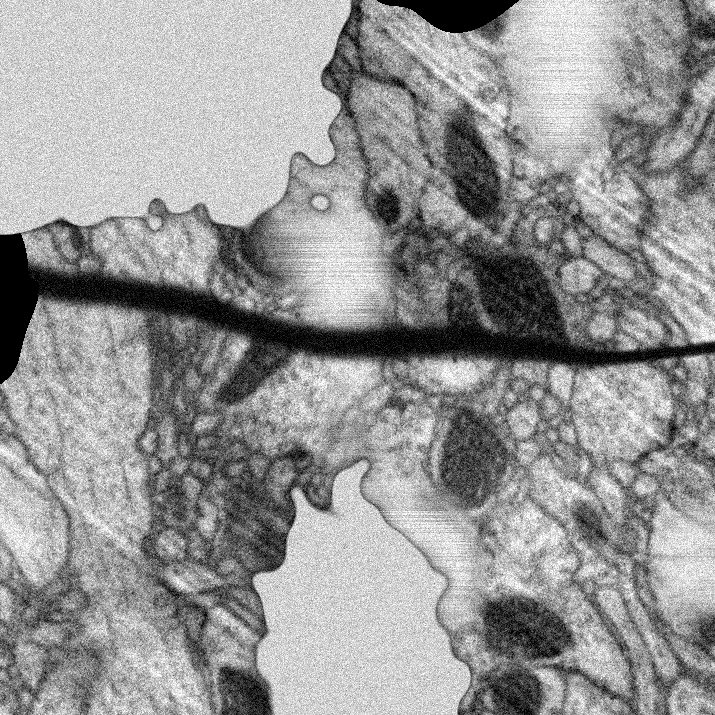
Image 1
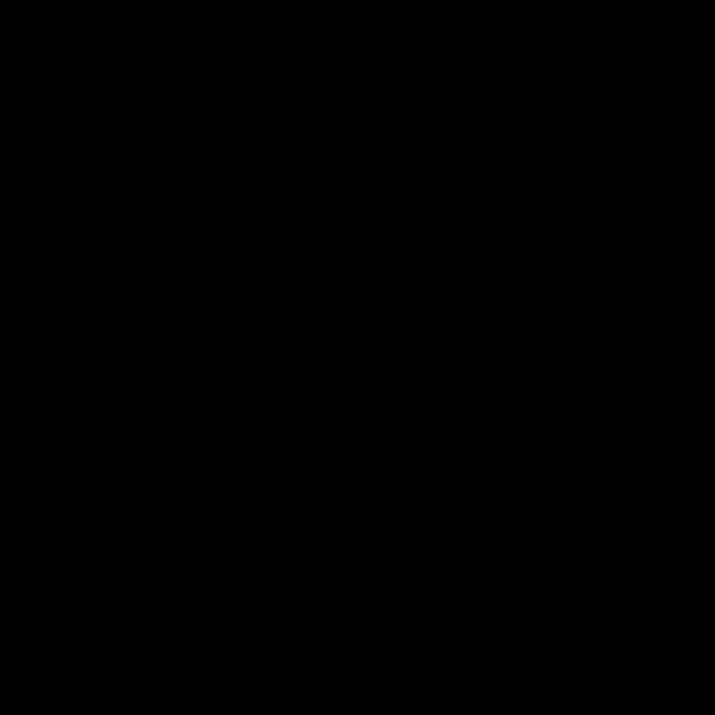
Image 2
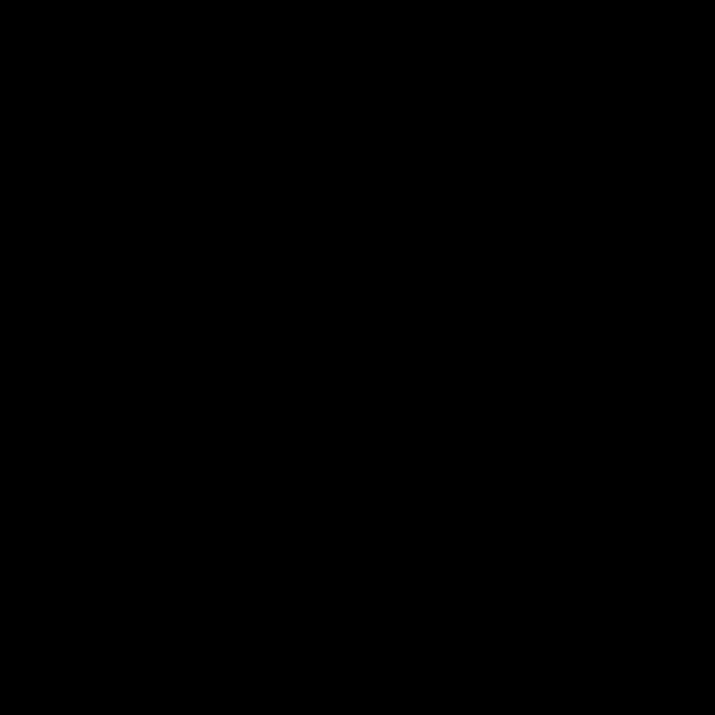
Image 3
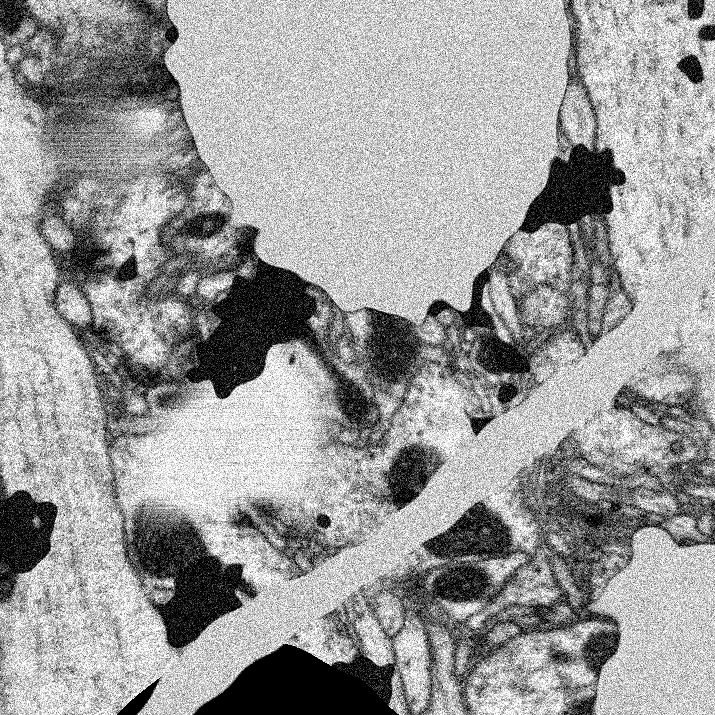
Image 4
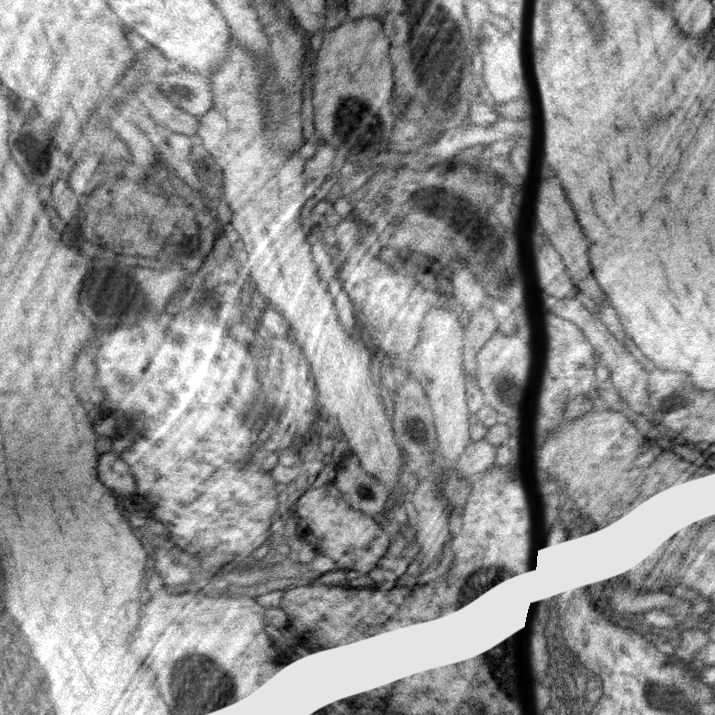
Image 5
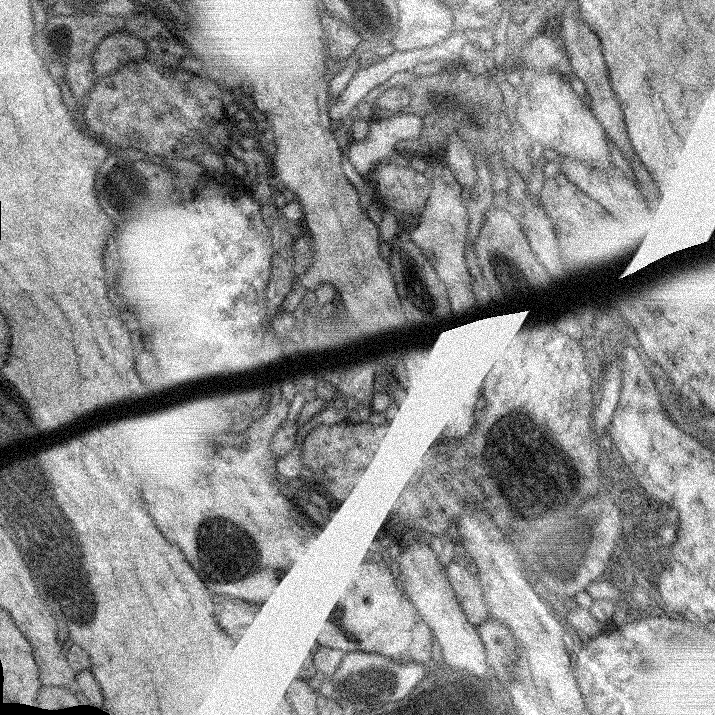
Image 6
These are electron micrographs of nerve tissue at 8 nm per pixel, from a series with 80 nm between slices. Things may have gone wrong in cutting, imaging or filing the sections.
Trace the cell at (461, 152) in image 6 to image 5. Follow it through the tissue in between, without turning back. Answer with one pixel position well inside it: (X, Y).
(468, 292)

